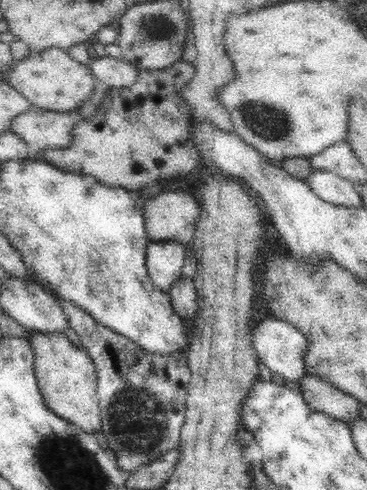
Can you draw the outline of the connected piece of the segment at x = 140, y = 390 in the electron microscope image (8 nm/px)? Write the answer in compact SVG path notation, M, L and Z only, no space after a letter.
M41 283L41 286L61 303L67 321L79 335L81 346L95 363L100 431L106 438L108 450L116 458L117 466L131 473L177 447L187 408L190 377L188 350L177 350L167 355L143 350L131 338L103 326L79 306L59 299L57 291L53 291L48 283Z

